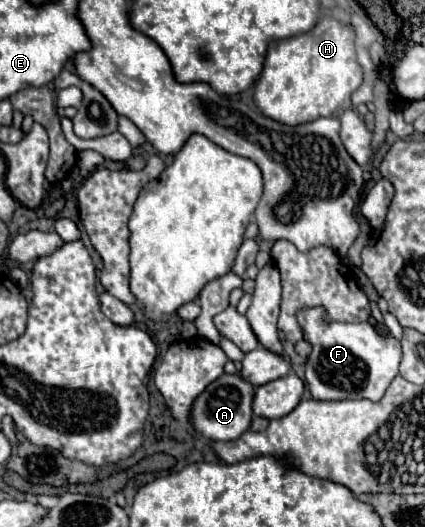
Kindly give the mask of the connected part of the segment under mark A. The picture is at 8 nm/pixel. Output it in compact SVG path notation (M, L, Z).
M223 373L219 379L209 383L209 387L193 401L189 425L195 433L209 441L233 441L239 439L251 425L251 403L253 403L253 385L249 385L239 375Z

